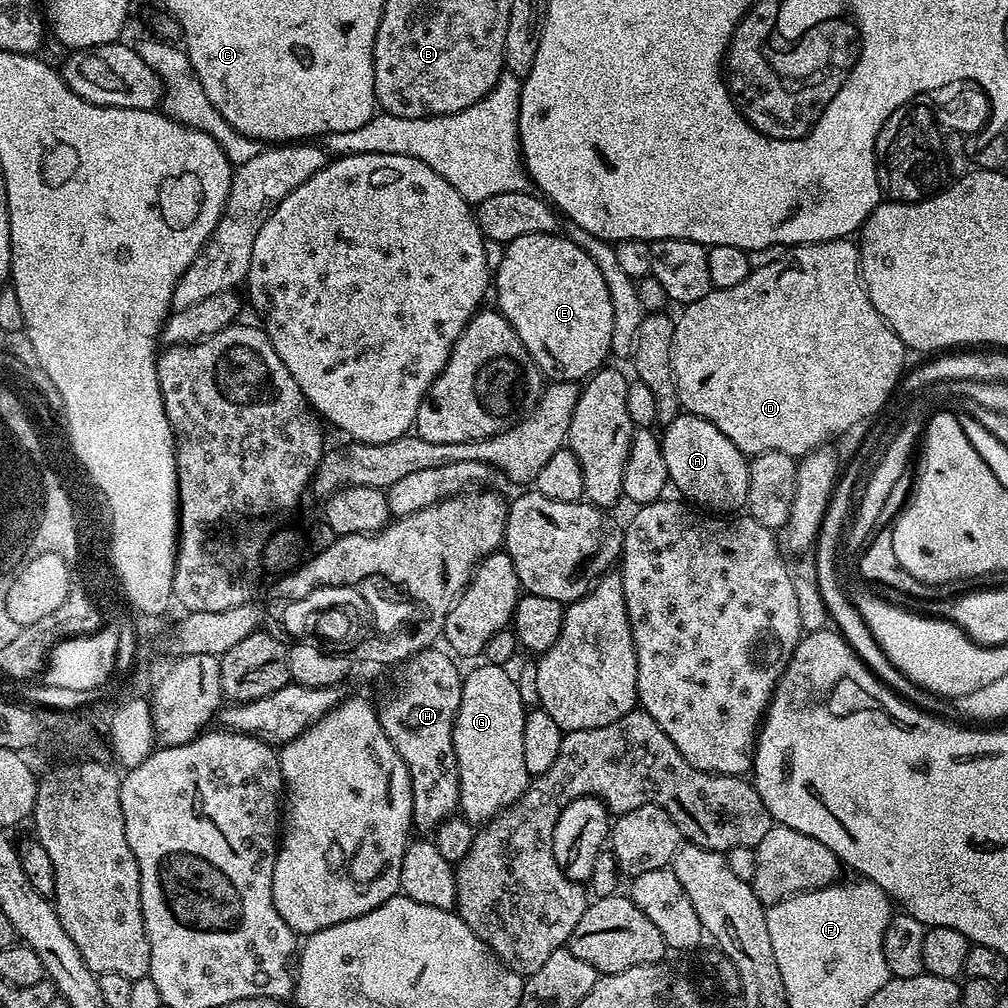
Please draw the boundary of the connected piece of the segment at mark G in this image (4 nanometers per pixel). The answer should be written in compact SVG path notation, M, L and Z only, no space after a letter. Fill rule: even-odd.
M487 662L481 663L481 668L476 668L472 673L463 677L464 685L462 686L462 702L458 706L458 714L456 721L452 727L452 745L454 746L454 754L458 758L458 782L460 783L460 807L459 811L462 813L463 819L467 820L473 826L487 825L499 812L510 807L516 801L524 797L524 792L527 790L530 783L530 777L526 770L526 758L522 755L522 726L524 725L524 713L526 711L522 702L522 697L519 694L519 686L517 684L517 677L511 672L508 673L507 667L490 664Z

